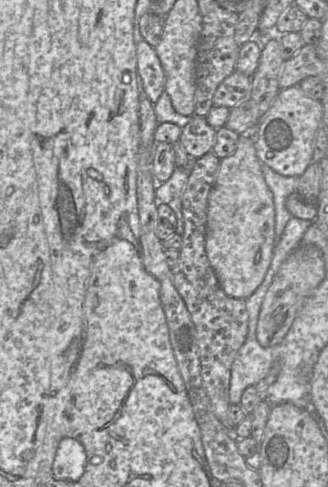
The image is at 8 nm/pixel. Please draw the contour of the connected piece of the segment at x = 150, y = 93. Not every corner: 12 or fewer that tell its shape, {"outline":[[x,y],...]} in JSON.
{"outline":[[137,43],[142,89],[154,104],[165,91],[155,48]]}

